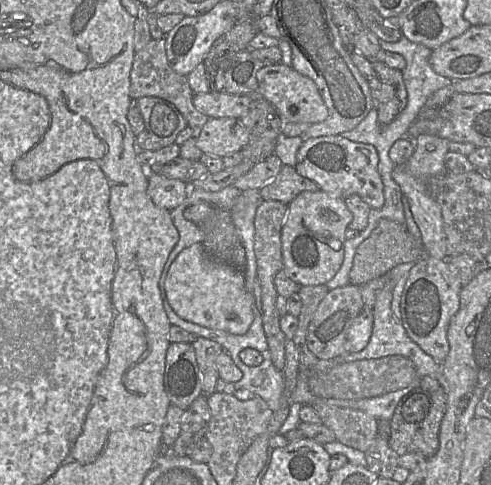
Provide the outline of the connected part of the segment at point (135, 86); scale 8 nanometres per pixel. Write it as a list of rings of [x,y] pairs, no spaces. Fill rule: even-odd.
[[[165,37],[159,40],[152,39],[142,50],[135,53],[130,73],[130,96],[133,101],[142,97],[158,97],[172,103],[182,113],[192,129],[192,136],[180,145],[180,156],[190,160],[200,159],[203,152],[196,146],[196,142],[209,117],[195,108],[194,93],[187,76],[176,73],[169,66]]]

